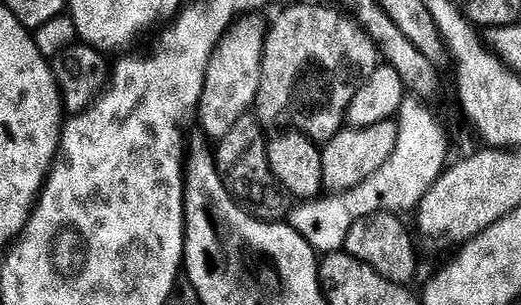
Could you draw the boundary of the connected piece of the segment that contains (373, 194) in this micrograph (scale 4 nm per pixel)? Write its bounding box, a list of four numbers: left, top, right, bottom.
[286,98,450,254]

